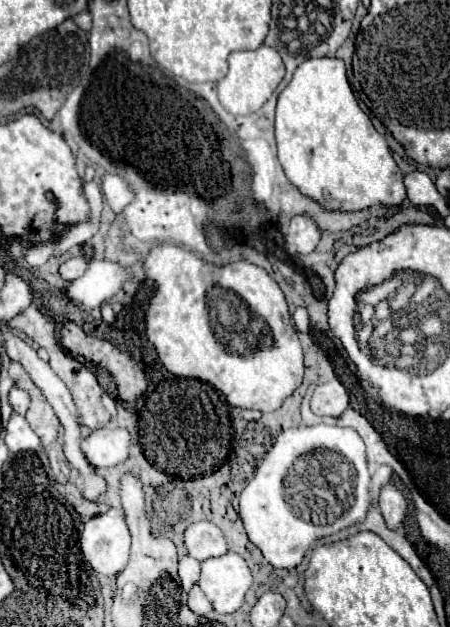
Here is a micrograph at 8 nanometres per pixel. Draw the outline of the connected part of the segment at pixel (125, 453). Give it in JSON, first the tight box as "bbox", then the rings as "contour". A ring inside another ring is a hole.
{"bbox":[81,427,129,467],"contour":[[[101,427],[81,441],[81,451],[93,467],[113,467],[129,457],[129,433],[121,427]]]}

